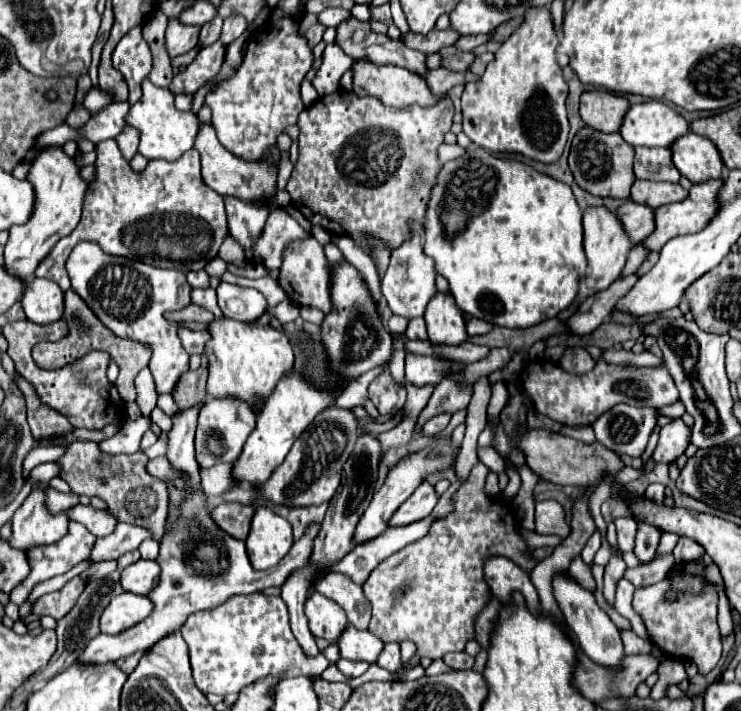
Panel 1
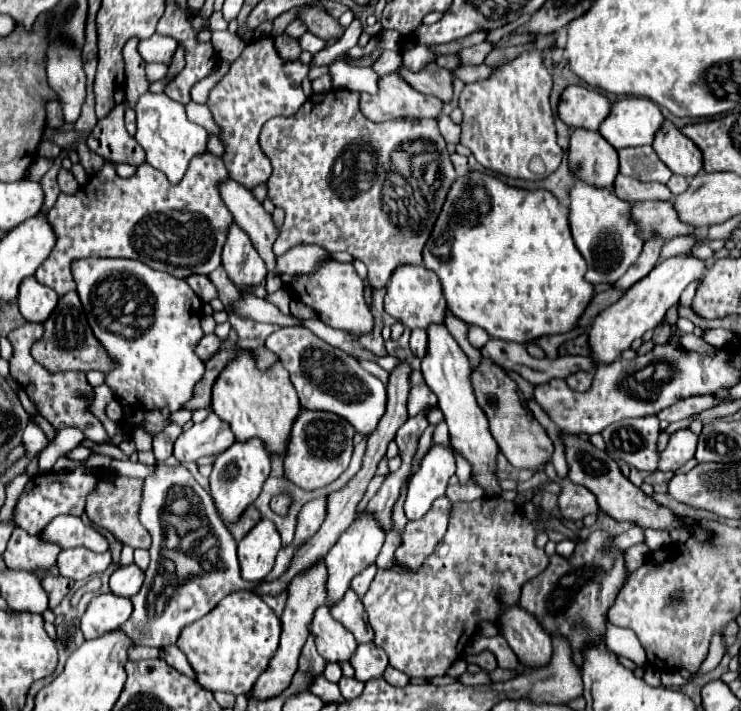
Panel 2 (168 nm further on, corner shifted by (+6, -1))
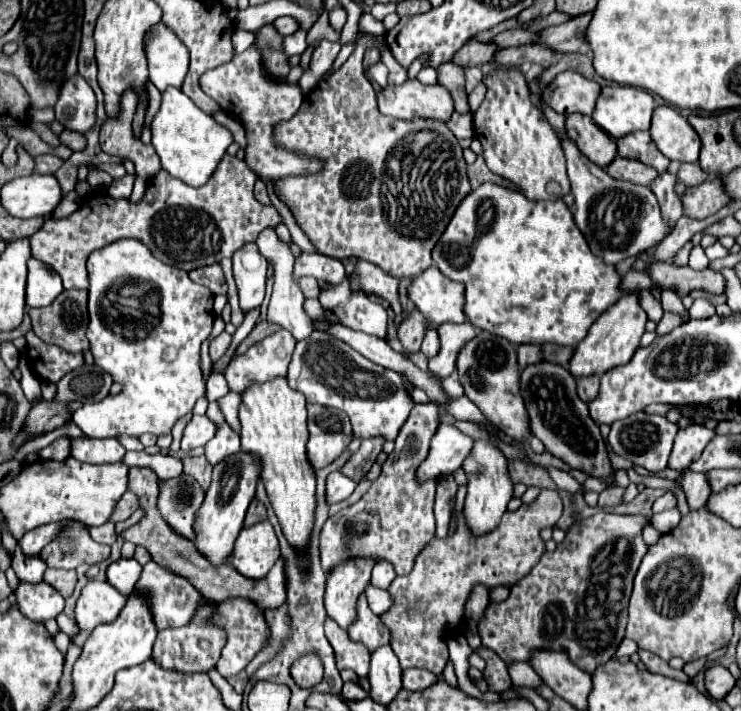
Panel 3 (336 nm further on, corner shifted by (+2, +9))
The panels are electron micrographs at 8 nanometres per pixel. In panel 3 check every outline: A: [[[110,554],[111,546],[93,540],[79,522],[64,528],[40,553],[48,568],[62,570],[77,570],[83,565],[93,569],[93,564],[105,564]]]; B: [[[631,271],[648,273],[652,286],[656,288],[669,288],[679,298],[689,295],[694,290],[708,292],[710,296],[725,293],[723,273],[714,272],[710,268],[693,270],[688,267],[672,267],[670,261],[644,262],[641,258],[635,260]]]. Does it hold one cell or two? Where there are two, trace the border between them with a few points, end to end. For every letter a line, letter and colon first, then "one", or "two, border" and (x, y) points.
A: one
B: one

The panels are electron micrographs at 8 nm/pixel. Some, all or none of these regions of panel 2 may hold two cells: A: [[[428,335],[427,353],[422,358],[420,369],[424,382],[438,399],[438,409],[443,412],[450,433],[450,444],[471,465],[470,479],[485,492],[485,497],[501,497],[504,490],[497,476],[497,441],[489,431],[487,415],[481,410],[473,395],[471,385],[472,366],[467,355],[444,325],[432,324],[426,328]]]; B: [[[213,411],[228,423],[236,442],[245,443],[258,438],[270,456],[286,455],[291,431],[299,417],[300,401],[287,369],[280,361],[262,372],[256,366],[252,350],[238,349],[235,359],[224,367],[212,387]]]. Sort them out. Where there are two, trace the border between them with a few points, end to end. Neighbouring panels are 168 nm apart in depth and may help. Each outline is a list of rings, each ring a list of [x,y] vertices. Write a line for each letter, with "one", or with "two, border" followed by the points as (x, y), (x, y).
A: one
B: one

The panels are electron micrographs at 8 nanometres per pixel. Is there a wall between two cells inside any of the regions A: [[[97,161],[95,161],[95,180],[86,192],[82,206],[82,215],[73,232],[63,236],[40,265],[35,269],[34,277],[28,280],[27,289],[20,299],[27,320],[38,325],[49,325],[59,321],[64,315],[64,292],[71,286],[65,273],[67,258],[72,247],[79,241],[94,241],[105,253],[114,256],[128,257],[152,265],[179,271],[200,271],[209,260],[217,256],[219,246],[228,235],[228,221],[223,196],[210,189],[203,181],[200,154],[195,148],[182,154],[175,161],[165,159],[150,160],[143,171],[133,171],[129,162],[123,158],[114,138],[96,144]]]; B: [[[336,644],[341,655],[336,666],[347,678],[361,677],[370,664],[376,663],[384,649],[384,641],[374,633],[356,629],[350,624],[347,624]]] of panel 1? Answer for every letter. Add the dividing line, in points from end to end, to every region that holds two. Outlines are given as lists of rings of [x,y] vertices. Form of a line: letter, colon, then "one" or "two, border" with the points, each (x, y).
A: two, border (34, 277), (48, 278), (64, 291)
B: two, border (341, 658), (364, 660), (369, 664)

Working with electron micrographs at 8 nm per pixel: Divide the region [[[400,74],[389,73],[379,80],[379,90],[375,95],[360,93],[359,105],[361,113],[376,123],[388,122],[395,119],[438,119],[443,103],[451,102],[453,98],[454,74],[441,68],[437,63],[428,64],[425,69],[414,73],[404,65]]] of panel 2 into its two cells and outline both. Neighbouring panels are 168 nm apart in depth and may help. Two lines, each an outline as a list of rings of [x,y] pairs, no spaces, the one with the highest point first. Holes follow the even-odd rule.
[[[437,63],[428,64],[425,69],[414,73],[404,65],[400,67],[403,80],[421,94],[428,94],[440,98],[442,102],[451,102],[453,98],[454,74],[450,70],[441,68]]]
[[[389,73],[383,75],[378,82],[379,90],[375,95],[360,93],[359,105],[361,113],[376,123],[388,122],[395,119],[438,119],[441,115],[443,103],[440,98],[421,94],[403,80],[402,75]]]

